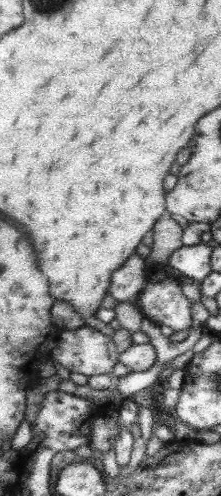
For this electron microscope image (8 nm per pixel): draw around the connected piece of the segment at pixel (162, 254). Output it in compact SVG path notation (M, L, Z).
M169 213L158 217L157 223L153 225L154 241L151 245L151 253L145 257L147 267L155 265L168 265L169 257L173 251L177 251L183 246L183 228L177 223Z

